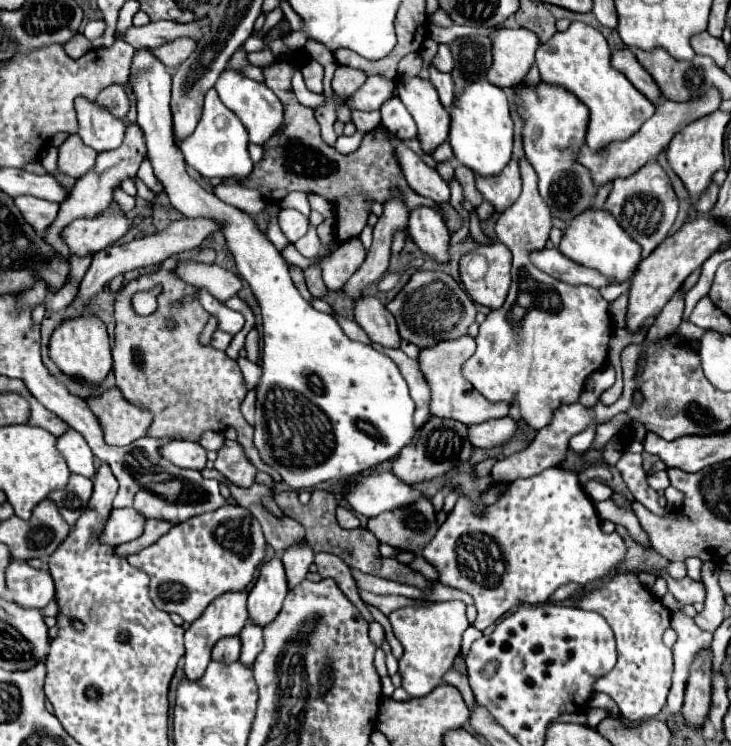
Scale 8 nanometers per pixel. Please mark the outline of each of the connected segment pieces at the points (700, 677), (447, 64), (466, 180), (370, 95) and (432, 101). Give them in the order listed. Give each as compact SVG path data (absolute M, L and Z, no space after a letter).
M709 649L697 653L689 683L685 689L685 703L683 703L683 721L685 725L699 729L709 711Z
M439 45L439 51L437 51L437 55L432 59L431 63L443 73L450 73L455 65L447 45Z
M455 165L455 179L461 183L465 199L467 199L467 201L469 201L473 207L481 205L483 195L481 195L481 193L479 193L479 195L475 195L475 173L473 173L469 167Z
M369 77L355 93L353 97L347 101L347 107L353 111L375 111L383 105L385 99L389 99L393 95L393 83L389 83L387 79L381 77Z
M409 77L399 81L397 95L417 123L421 151L431 155L443 141L447 141L449 135L449 113L441 107L437 91L433 91L431 81Z

